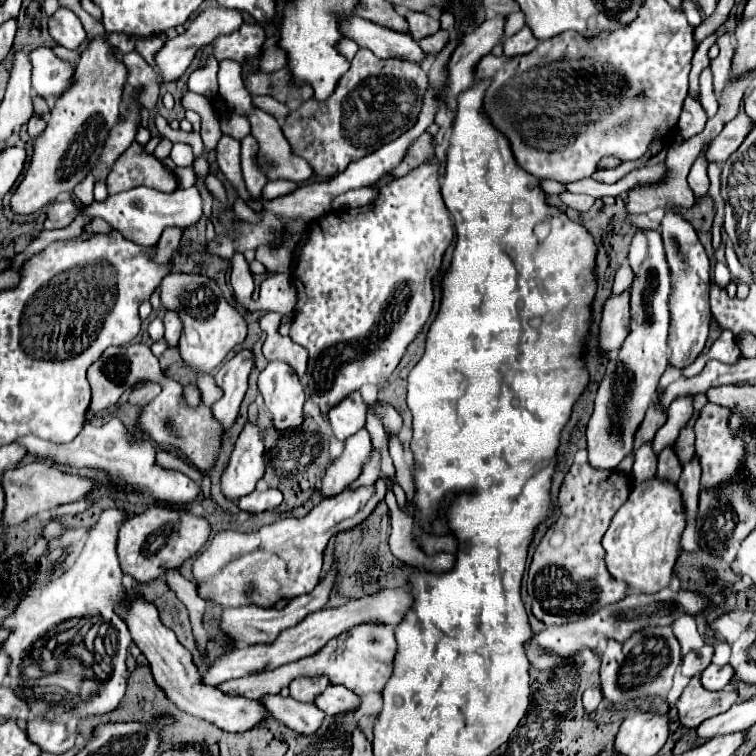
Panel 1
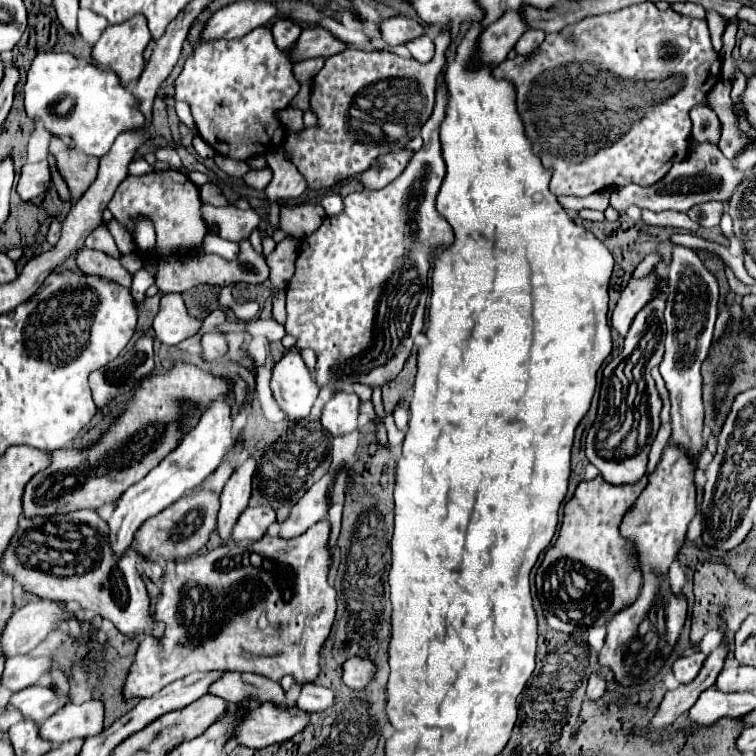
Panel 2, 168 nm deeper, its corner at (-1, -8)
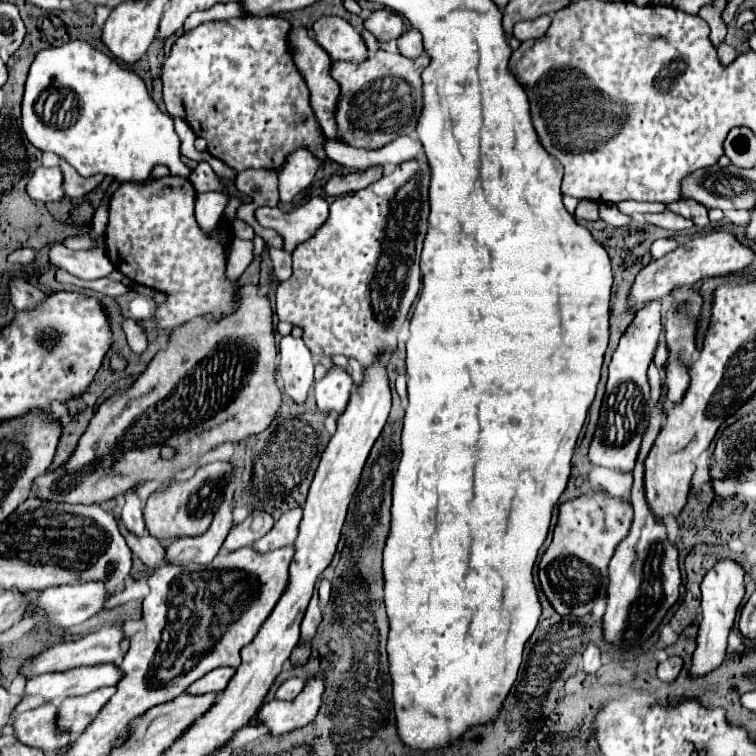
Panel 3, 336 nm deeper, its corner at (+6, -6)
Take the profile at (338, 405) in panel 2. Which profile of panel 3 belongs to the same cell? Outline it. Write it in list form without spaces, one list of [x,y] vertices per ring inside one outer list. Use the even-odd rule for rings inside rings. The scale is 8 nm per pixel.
[[[340,367],[330,369],[324,375],[324,379],[314,385],[314,397],[316,397],[318,409],[322,413],[336,413],[336,415],[344,413],[350,401],[352,389],[354,389],[354,383],[344,369]]]

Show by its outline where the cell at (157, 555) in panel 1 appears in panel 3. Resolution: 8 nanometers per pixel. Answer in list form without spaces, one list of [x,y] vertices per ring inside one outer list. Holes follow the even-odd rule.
[[[208,463],[202,465],[194,477],[186,481],[168,483],[162,491],[148,497],[144,507],[146,529],[156,539],[178,539],[178,537],[198,537],[204,535],[212,523],[212,515],[224,497],[226,479],[230,473],[228,463]]]

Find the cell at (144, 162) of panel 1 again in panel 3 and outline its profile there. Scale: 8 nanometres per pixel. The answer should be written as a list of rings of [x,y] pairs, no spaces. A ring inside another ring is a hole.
[[[160,177],[148,179],[144,183],[124,181],[110,199],[110,221],[106,227],[106,253],[114,267],[124,273],[130,281],[152,287],[156,291],[168,293],[168,301],[158,305],[156,323],[160,329],[174,329],[182,323],[188,323],[196,315],[214,313],[214,317],[228,315],[234,309],[234,299],[238,287],[224,277],[224,249],[230,243],[228,231],[216,231],[212,237],[206,237],[194,217],[196,189],[186,177]]]

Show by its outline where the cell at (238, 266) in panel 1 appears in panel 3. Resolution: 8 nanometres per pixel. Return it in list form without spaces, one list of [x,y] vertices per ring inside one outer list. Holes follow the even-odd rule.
[[[312,197],[306,205],[284,213],[278,207],[258,207],[256,221],[262,227],[276,229],[284,239],[284,249],[292,253],[296,245],[306,241],[328,217],[328,201],[324,197]]]

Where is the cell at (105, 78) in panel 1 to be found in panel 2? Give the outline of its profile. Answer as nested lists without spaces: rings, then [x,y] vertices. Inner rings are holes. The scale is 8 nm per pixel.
[[[135,15],[123,25],[109,25],[101,39],[93,45],[93,59],[97,67],[113,69],[121,83],[137,79],[145,69],[143,53],[151,43],[147,19]]]

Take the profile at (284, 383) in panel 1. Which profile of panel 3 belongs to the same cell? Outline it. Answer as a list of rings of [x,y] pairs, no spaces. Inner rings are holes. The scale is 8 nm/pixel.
[[[282,337],[278,375],[282,379],[282,391],[294,403],[302,405],[314,383],[314,361],[310,349],[304,345],[300,337]]]

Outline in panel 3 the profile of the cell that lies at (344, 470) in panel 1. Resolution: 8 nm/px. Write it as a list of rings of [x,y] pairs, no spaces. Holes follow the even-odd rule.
[[[300,507],[286,511],[274,523],[274,527],[262,539],[258,539],[252,547],[258,549],[258,551],[272,551],[272,549],[278,549],[278,547],[284,547],[284,545],[294,545],[296,535],[298,535],[298,527],[300,527],[300,519],[302,519]]]

